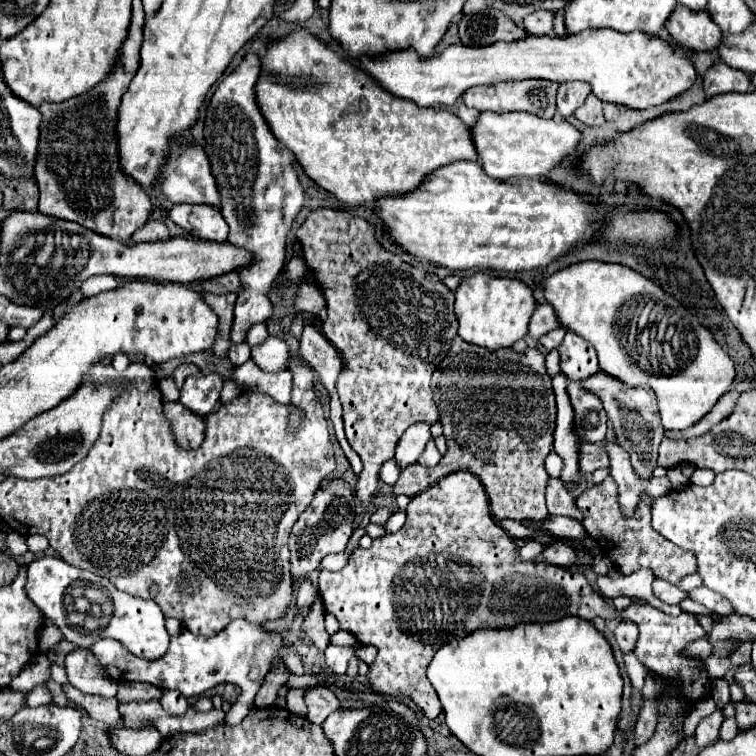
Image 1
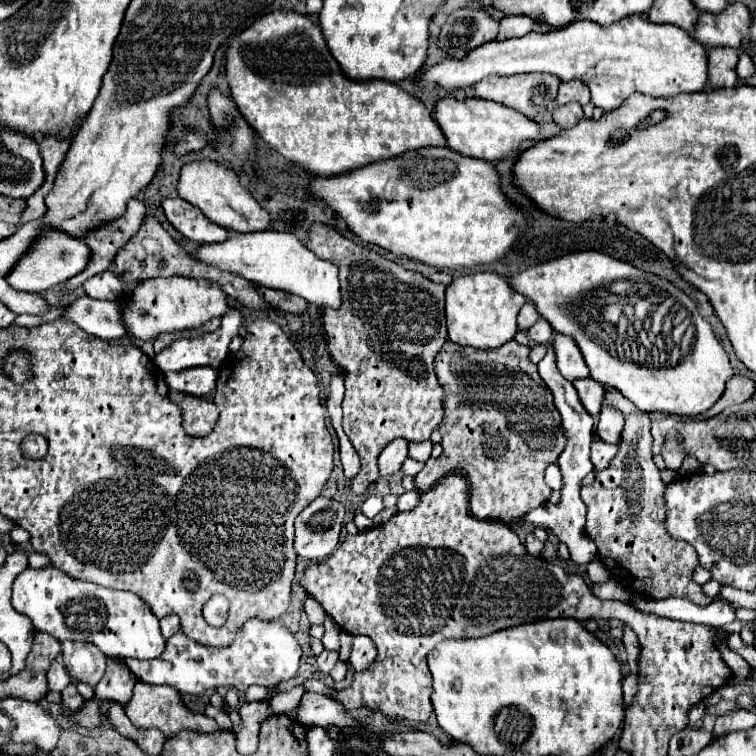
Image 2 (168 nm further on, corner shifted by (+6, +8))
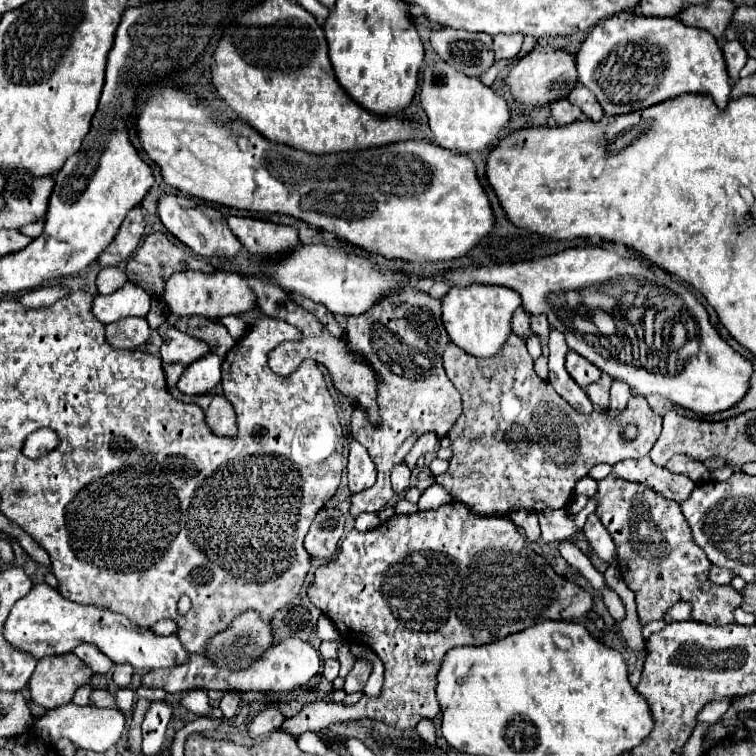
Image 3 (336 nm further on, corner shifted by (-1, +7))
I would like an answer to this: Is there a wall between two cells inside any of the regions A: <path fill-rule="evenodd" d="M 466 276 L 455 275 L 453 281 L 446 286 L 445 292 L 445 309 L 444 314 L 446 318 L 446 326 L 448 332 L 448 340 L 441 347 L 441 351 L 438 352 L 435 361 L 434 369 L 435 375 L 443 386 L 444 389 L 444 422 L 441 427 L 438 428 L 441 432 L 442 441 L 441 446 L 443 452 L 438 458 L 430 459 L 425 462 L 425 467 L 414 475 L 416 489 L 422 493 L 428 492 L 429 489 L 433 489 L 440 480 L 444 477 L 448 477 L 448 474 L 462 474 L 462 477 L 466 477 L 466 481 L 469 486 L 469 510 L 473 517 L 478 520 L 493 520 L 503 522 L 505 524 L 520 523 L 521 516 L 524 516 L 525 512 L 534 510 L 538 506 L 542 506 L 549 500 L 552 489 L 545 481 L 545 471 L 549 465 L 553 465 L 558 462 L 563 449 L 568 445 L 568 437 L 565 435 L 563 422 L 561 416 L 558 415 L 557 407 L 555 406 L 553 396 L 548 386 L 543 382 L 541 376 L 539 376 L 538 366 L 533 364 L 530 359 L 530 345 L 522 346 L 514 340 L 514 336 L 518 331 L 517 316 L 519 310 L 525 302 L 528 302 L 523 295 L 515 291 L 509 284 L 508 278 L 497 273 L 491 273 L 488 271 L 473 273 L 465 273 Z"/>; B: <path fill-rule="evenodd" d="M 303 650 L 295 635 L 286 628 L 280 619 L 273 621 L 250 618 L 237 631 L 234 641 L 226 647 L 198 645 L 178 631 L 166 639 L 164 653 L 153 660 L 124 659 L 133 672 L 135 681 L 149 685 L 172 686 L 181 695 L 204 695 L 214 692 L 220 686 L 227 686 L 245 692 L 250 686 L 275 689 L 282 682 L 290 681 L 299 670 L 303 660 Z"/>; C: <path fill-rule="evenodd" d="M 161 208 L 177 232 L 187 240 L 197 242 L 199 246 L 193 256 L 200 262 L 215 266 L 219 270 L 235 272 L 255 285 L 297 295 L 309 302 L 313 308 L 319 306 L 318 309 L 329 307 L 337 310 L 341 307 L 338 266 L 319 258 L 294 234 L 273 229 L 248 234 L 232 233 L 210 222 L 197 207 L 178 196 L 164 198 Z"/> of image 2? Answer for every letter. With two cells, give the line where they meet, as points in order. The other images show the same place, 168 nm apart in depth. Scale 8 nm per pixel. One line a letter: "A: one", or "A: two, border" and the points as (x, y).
A: two, border (448, 339), (461, 345), (469, 345), (481, 349), (493, 349), (509, 339), (513, 339)
B: one
C: two, border (231, 232), (224, 241), (202, 243), (199, 245)

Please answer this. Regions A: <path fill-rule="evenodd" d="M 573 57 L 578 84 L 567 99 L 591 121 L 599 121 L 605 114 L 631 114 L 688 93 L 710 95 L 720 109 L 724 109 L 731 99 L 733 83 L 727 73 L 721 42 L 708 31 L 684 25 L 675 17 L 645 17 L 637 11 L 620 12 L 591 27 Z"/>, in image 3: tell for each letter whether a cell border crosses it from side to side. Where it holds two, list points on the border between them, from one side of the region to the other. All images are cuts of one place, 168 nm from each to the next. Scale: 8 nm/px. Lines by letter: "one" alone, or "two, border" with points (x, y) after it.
A: two, border (578, 84), (585, 86), (591, 92), (605, 113)

